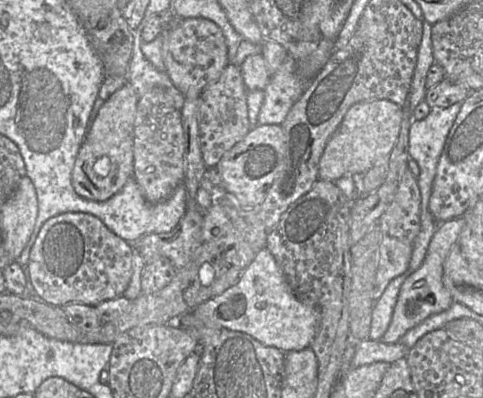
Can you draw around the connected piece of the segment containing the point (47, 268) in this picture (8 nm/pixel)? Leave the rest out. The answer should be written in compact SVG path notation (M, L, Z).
M66 212L49 218L30 250L27 268L38 299L63 307L72 303L90 306L122 296L133 274L134 248L114 234L96 216Z

